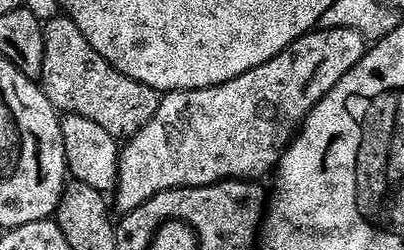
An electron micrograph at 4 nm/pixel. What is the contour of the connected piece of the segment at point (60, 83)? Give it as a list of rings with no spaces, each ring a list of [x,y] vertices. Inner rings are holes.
[[[56,17],[45,23],[45,61],[41,86],[49,101],[60,112],[80,115],[93,125],[101,125],[116,141],[126,141],[136,135],[153,117],[159,108],[160,92],[141,85],[125,73],[121,73],[81,33],[70,17]]]

